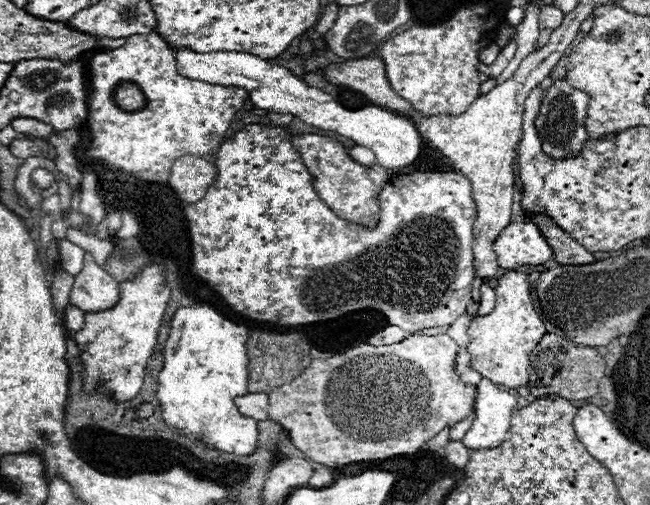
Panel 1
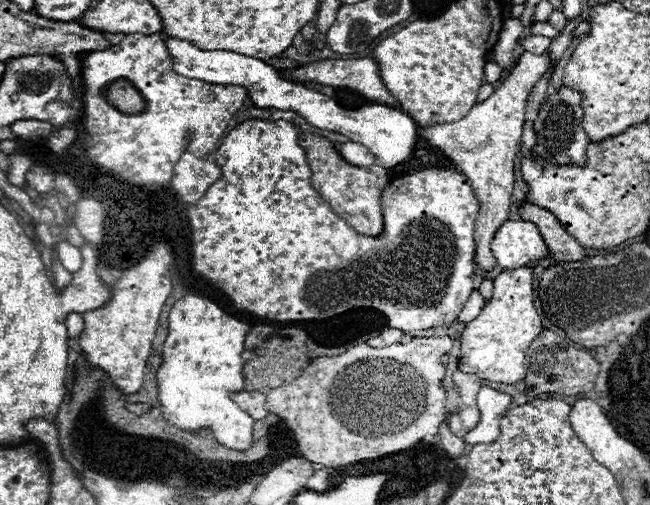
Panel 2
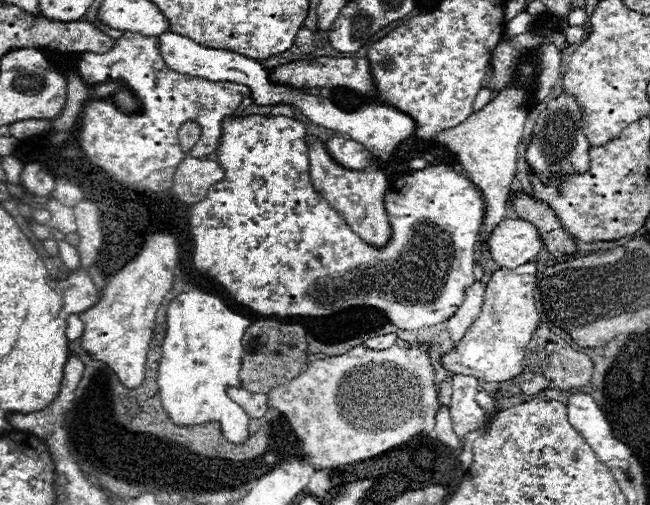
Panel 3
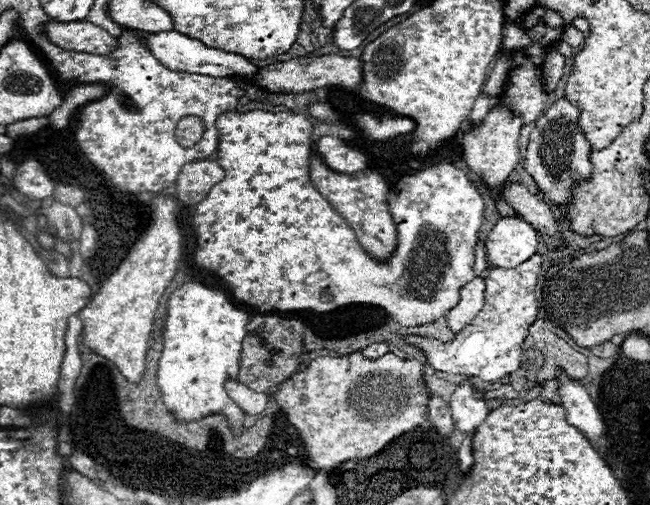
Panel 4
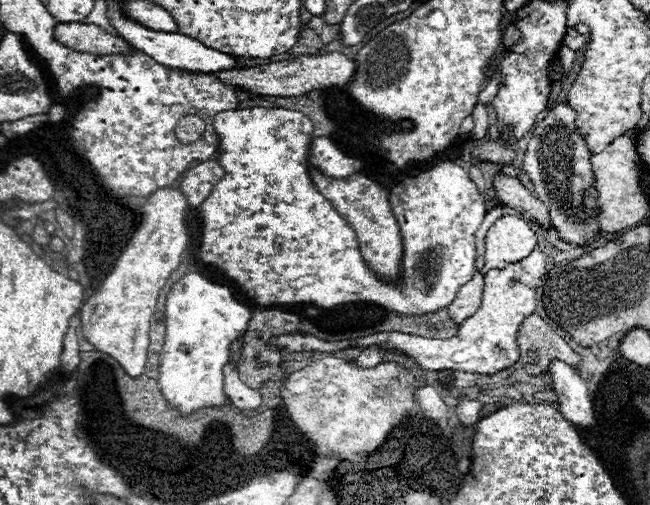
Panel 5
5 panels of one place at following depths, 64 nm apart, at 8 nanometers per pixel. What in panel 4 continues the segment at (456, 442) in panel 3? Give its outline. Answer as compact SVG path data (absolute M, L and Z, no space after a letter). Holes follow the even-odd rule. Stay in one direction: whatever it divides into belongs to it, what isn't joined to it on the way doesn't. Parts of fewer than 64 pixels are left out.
M430 392L426 406L428 406L428 418L430 418L430 422L434 424L434 428L436 428L442 436L450 436L452 426L454 426L452 414L450 414L450 406L448 406L440 396L436 396L434 392Z

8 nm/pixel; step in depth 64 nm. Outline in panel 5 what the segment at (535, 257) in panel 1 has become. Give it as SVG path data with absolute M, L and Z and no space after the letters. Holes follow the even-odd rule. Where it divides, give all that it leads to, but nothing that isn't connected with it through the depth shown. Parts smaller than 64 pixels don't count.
M502 216L486 232L486 254L484 268L486 274L492 268L506 268L522 258L526 258L538 244L534 230L520 216Z

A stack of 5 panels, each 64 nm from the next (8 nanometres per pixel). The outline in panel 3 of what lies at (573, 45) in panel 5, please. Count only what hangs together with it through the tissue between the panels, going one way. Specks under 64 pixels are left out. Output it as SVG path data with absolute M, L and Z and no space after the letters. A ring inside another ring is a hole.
M566 26L562 30L562 34L564 34L568 44L580 44L584 40L584 36L586 36L586 28L584 26Z

